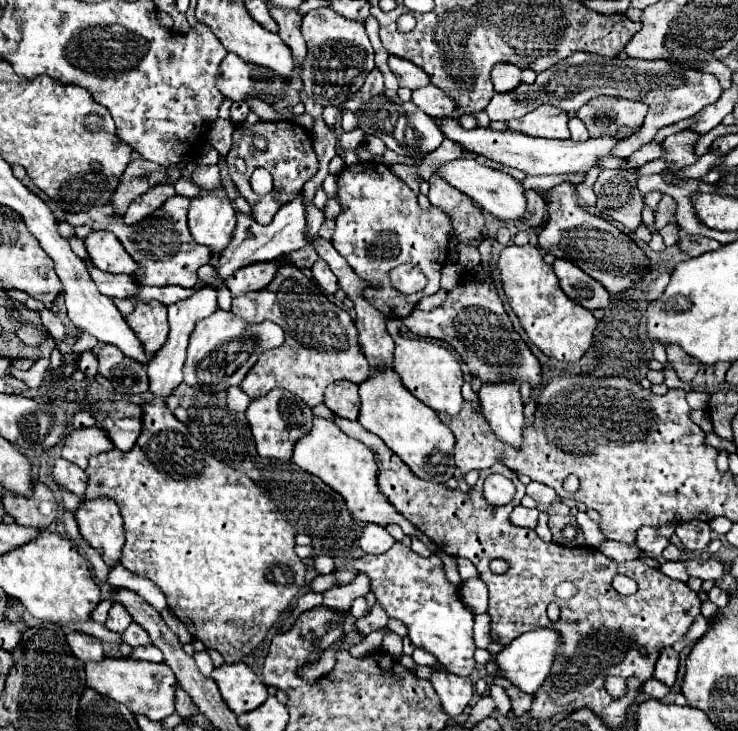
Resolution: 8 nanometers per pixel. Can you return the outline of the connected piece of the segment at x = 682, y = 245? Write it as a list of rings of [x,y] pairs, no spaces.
[[[679,229],[677,245],[689,259],[699,257],[701,253],[707,253],[707,251],[713,251],[713,249],[721,247],[721,243],[717,243],[713,239],[707,239],[707,237],[701,237],[701,235],[689,235],[689,233],[685,233],[685,229]]]

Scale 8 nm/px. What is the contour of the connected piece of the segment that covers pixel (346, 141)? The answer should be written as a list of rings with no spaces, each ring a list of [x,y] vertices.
[[[353,129],[349,133],[343,133],[339,137],[339,147],[343,149],[357,149],[363,143],[363,131],[361,129]]]

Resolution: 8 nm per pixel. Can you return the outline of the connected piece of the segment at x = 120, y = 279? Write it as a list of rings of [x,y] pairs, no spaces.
[[[91,267],[91,279],[95,281],[97,289],[107,295],[107,297],[119,297],[119,299],[129,299],[137,295],[137,281],[131,275],[113,275],[113,273],[103,273],[95,267]]]

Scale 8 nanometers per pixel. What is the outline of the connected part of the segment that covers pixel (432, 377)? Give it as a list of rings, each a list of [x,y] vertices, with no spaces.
[[[388,318],[386,328],[395,342],[393,369],[401,377],[405,389],[409,389],[421,403],[435,409],[437,413],[443,411],[447,415],[457,415],[461,411],[461,405],[463,405],[463,397],[461,397],[463,373],[461,373],[459,361],[441,345],[429,343],[425,339],[396,334],[395,320],[401,319]]]

